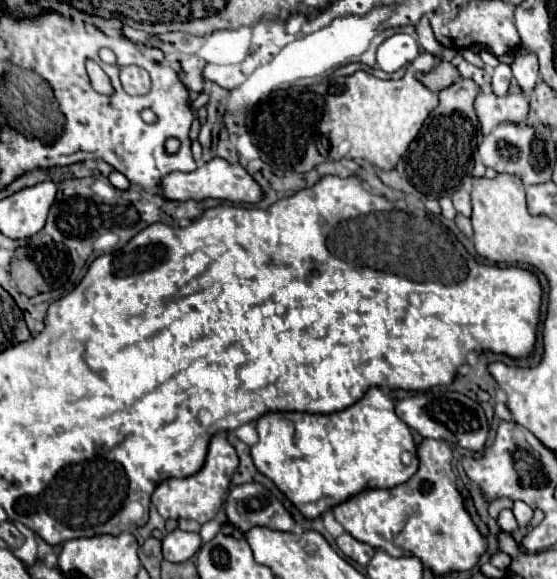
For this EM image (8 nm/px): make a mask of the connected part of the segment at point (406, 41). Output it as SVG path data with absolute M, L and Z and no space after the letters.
M397 33L397 35L385 39L385 43L379 45L379 49L377 49L377 65L385 73L393 73L393 71L401 69L403 65L411 63L417 55L419 55L417 41L411 35Z

